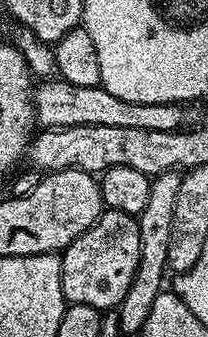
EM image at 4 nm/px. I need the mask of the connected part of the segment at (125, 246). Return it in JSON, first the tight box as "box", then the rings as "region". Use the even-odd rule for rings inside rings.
{"box":[60,210,140,313],"region":[[[104,210],[73,243],[60,255],[62,293],[65,304],[90,305],[102,313],[119,307],[126,289],[138,273],[140,260],[140,224],[137,216],[121,211]]]}

